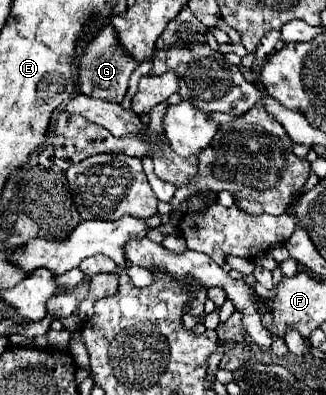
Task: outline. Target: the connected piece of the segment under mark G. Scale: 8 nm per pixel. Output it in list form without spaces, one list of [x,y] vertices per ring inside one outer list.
[[[105,26],[85,48],[85,54],[79,66],[79,90],[87,96],[101,98],[105,102],[121,102],[127,92],[129,76],[135,68],[137,68],[137,62],[131,56],[127,56],[125,50],[119,46],[115,30],[111,26]]]

